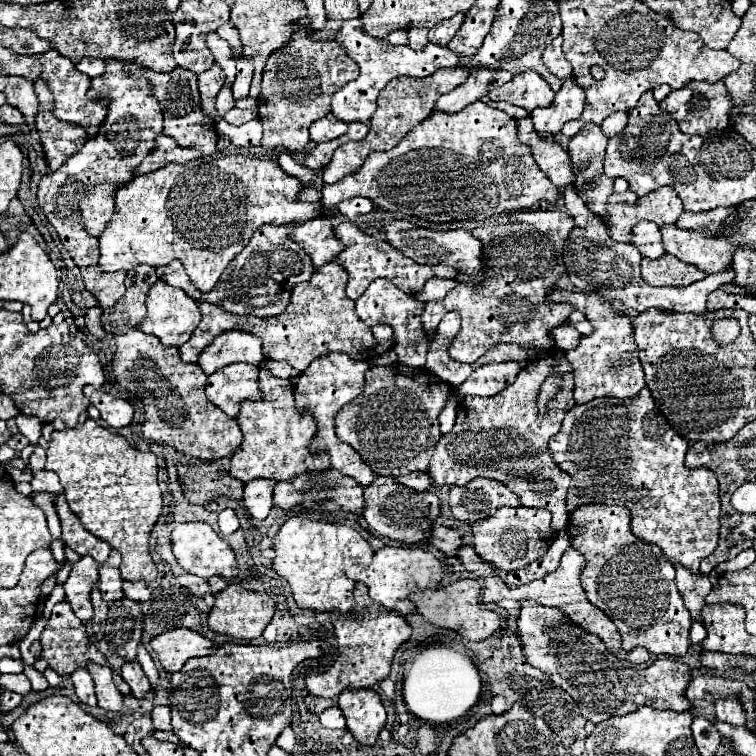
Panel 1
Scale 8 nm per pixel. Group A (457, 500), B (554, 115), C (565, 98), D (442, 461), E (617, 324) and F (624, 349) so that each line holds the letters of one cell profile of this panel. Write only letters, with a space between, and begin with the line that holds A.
A
B C
D
E F

